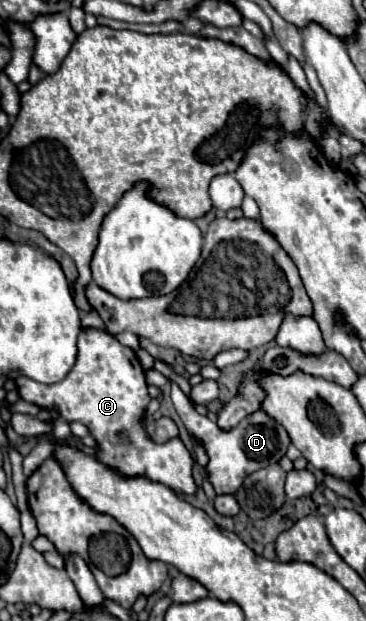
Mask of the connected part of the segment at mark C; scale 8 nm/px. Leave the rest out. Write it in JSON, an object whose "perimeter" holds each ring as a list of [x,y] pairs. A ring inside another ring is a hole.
{"perimeter":[[[82,329],[78,335],[78,357],[72,371],[54,385],[38,383],[30,377],[16,379],[18,393],[24,401],[46,411],[56,411],[64,421],[78,421],[88,427],[98,441],[96,459],[124,477],[146,477],[162,483],[180,495],[196,495],[198,485],[192,477],[194,459],[180,439],[154,443],[144,429],[144,411],[150,403],[144,369],[136,353],[124,347],[114,335],[102,329]],[[120,437],[132,437],[128,445],[120,445]]]}

